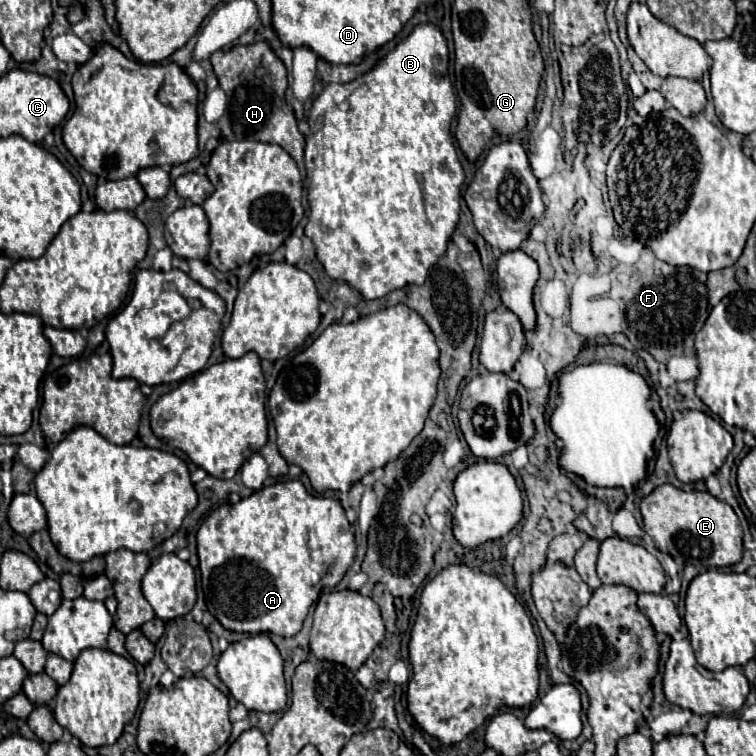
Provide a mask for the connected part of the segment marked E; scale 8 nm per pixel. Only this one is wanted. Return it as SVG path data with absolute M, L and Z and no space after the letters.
M660 485L640 503L644 531L660 551L674 557L678 565L728 567L742 559L742 527L734 509L708 491L682 491L674 485Z

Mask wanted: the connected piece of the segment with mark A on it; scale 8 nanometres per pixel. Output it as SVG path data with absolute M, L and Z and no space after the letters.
M302 481L274 483L236 505L220 505L204 519L196 539L208 611L226 629L238 633L296 635L302 629L310 605L318 599L322 585L332 587L332 581L338 583L354 563L356 555L354 533L340 501L308 493Z

